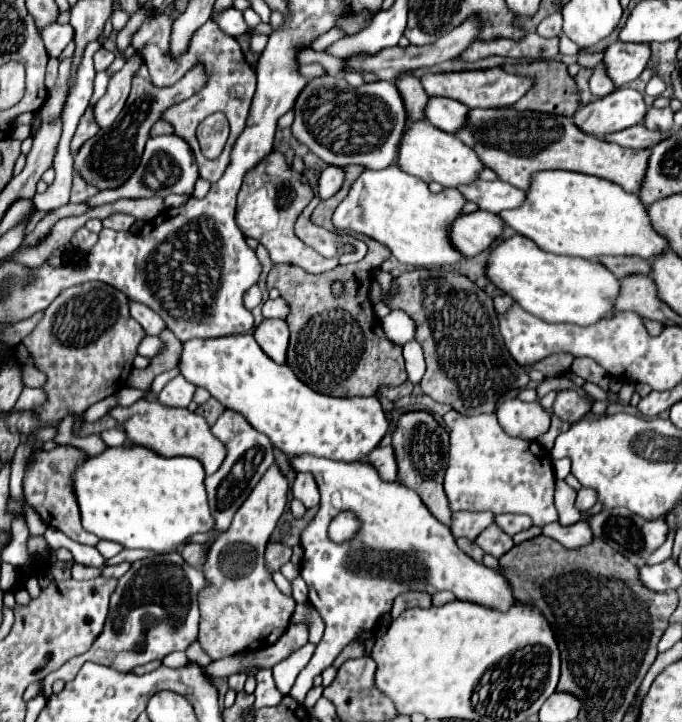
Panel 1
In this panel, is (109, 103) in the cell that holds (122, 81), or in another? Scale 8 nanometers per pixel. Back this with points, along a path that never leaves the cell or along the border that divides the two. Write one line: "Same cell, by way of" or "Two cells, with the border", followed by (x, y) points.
Same cell, by way of (115, 97)

